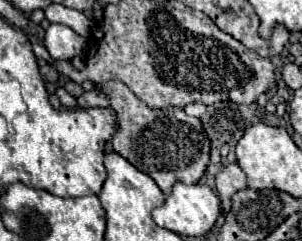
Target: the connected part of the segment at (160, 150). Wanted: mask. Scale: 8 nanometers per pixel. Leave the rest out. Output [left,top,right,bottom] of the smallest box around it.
[99,82,209,194]

